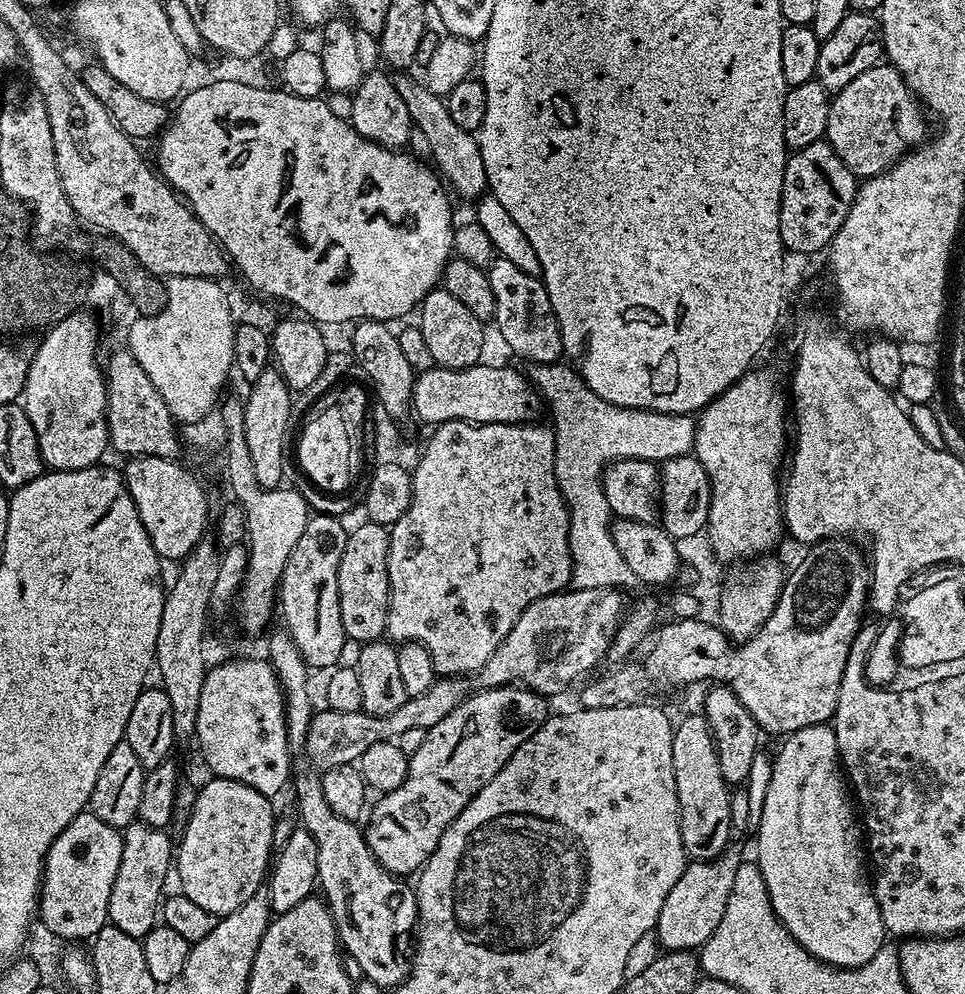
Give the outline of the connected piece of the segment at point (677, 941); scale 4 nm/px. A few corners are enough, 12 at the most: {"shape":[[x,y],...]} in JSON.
{"shape":[[742,856],[692,860],[666,896],[661,949],[699,950],[718,930]]}

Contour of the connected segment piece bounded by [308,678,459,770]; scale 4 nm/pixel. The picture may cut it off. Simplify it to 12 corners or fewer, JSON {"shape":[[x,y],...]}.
{"shape":[[438,678],[389,716],[323,710],[308,724],[319,770],[374,742],[433,728],[458,706]]}

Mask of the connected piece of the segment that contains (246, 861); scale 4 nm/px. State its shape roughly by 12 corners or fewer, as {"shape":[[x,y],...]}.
{"shape":[[209,779],[178,840],[179,891],[217,918],[270,872],[269,797]]}

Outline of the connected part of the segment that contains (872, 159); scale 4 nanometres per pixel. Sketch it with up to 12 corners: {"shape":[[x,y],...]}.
{"shape":[[891,65],[831,97],[823,139],[857,178],[921,143],[921,107]]}

